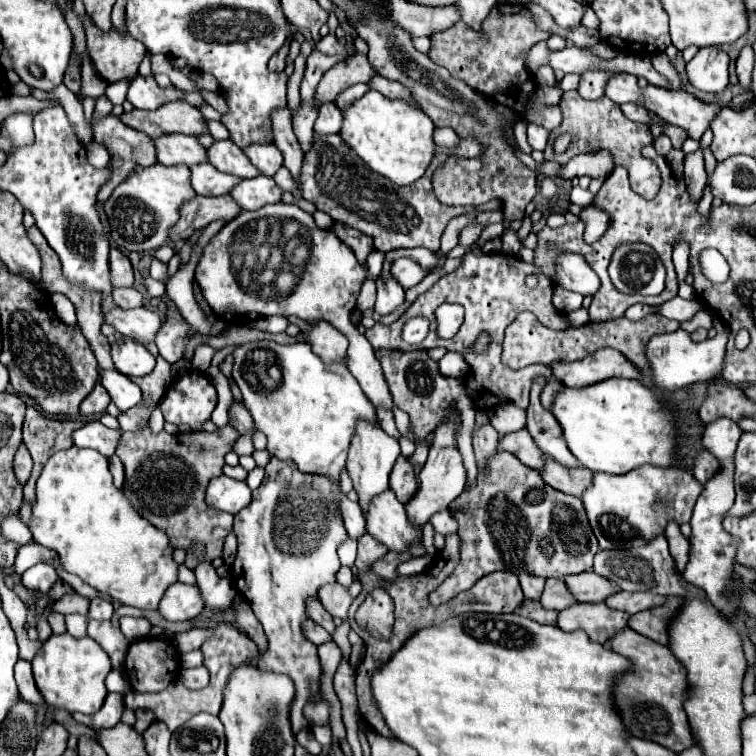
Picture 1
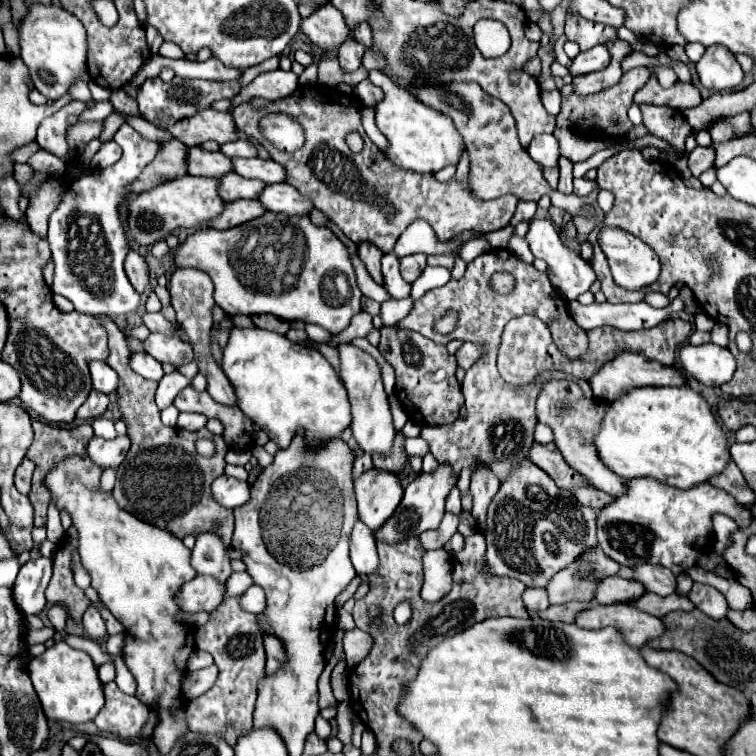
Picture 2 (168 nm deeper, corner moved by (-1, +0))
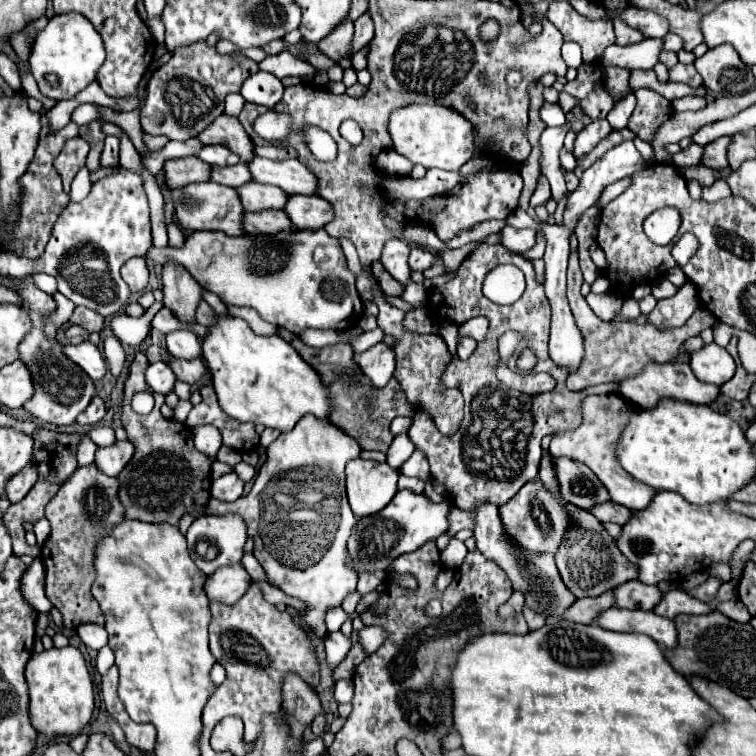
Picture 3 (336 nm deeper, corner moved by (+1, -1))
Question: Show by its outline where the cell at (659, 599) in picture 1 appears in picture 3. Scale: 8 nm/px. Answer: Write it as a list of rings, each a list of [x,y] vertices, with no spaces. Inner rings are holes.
[[[682,590],[666,592],[664,598],[660,600],[660,604],[654,608],[654,612],[658,612],[658,616],[664,616],[670,620],[676,618],[678,614],[708,614],[710,610],[712,608],[706,602],[700,602]]]

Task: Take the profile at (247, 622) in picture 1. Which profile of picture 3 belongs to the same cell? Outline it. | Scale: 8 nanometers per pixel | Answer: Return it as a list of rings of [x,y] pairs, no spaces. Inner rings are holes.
[[[296,674],[284,676],[284,708],[290,712],[290,728],[294,728],[294,736],[304,736],[306,726],[320,714],[320,698],[318,694]]]

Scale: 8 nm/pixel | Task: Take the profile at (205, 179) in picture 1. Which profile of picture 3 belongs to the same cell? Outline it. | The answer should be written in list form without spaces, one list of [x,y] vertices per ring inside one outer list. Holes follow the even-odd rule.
[[[248,182],[238,188],[242,206],[246,212],[260,212],[260,210],[284,210],[286,200],[290,198],[278,186]]]

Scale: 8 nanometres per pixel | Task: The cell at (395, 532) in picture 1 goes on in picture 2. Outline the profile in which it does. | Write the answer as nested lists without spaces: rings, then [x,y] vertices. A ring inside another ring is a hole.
[[[370,469],[354,481],[358,499],[358,515],[372,529],[378,531],[396,511],[402,499],[400,479],[388,471]]]

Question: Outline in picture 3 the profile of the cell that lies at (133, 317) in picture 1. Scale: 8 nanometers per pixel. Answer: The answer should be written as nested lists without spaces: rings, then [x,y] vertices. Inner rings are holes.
[[[172,358],[170,368],[178,376],[178,380],[182,380],[190,386],[198,384],[202,380],[202,376],[206,376],[206,366],[204,366],[202,358],[196,358],[196,360],[176,360],[176,358]]]

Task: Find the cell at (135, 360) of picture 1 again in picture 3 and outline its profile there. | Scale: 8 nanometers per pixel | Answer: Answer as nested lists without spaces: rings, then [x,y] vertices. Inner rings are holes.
[[[154,362],[146,370],[146,382],[148,382],[150,390],[166,396],[166,392],[174,390],[176,376],[174,376],[172,368],[166,362]]]

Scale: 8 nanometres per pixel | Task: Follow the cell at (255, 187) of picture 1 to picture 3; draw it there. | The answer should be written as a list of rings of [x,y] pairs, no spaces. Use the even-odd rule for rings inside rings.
[[[294,194],[284,210],[298,230],[320,230],[334,220],[334,208],[322,196]]]

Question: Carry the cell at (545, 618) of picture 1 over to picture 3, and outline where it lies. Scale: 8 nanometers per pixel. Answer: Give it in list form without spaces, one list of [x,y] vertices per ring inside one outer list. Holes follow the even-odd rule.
[[[612,590],[606,594],[600,594],[596,598],[580,598],[566,610],[564,618],[578,622],[578,624],[592,624],[604,610],[612,608],[614,604],[616,604],[616,600],[614,600]]]

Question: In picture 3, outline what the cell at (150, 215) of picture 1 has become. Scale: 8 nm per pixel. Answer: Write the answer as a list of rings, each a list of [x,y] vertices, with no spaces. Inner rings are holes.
[[[202,182],[202,184],[190,184],[186,188],[172,190],[174,206],[176,206],[176,218],[178,224],[184,230],[214,230],[224,232],[228,236],[244,236],[244,208],[238,200],[238,192],[230,186],[214,184],[214,182]]]

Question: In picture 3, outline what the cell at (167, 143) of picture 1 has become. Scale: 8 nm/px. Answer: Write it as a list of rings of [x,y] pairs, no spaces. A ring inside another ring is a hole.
[[[244,162],[236,164],[236,166],[228,166],[228,168],[212,168],[212,182],[224,184],[224,186],[232,186],[232,188],[240,188],[242,184],[250,182],[250,170],[246,168]]]

